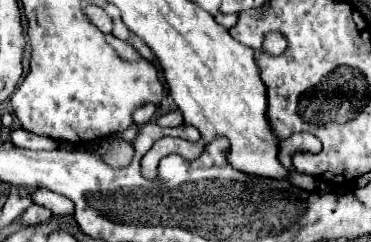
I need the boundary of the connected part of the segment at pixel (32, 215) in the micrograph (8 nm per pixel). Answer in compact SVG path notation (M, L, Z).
M38 204L30 206L22 216L20 216L20 224L22 226L38 226L38 224L46 224L50 220L50 212L46 214L46 210Z

